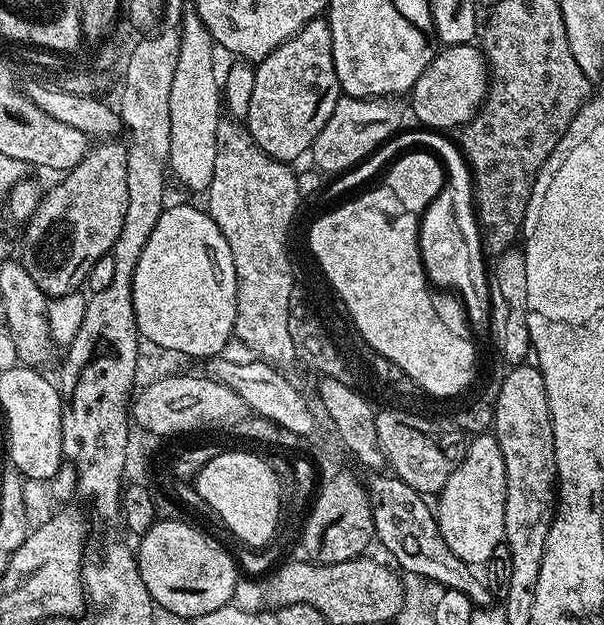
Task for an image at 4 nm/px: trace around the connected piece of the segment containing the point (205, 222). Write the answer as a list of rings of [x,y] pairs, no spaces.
[[[171,205],[164,208],[161,219],[157,219],[157,227],[153,227],[153,235],[149,235],[149,243],[145,243],[145,251],[141,251],[141,259],[137,259],[137,267],[133,271],[133,315],[137,319],[140,338],[144,342],[152,341],[159,349],[168,349],[171,353],[184,353],[187,357],[208,359],[220,356],[227,344],[232,344],[235,331],[235,308],[237,307],[237,275],[233,267],[233,255],[229,251],[229,243],[225,243],[225,235],[213,223],[211,214],[202,208],[194,209],[191,205]]]

